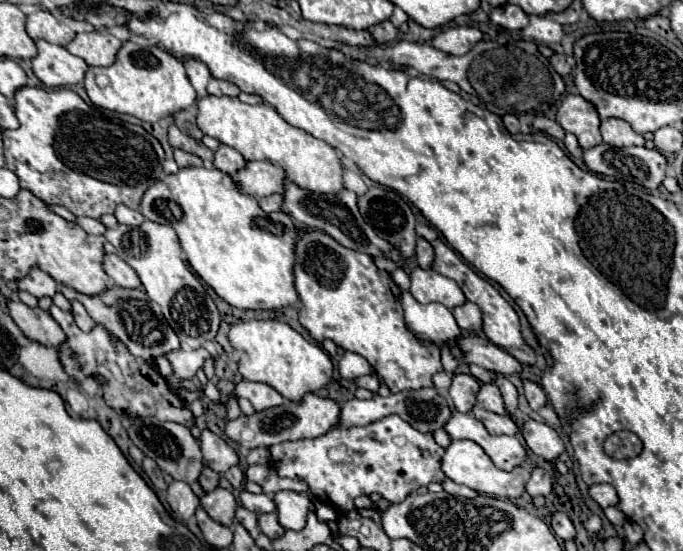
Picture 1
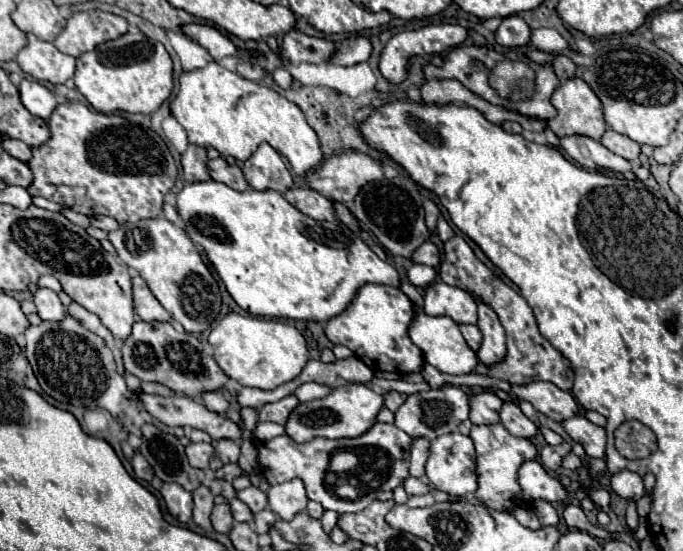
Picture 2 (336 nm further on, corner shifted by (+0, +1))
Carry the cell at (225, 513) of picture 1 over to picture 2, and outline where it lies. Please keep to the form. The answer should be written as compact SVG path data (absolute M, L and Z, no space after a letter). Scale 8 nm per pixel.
M221 503L221 505L215 505L215 507L213 507L211 523L213 523L215 531L219 531L219 533L229 533L229 531L231 531L233 517L231 517L231 507L229 507L229 503Z

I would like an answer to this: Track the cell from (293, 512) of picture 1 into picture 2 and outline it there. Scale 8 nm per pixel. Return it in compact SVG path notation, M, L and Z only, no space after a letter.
M293 479L293 481L287 481L287 483L273 485L267 491L267 497L269 497L271 511L277 513L285 521L291 521L297 513L305 511L307 501L309 501L301 479Z

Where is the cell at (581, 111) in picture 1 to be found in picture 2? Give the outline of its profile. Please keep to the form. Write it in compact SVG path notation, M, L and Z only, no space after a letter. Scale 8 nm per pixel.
M573 77L563 83L553 93L551 103L557 109L557 117L547 121L547 127L557 137L585 135L599 141L607 131L601 101L583 79Z

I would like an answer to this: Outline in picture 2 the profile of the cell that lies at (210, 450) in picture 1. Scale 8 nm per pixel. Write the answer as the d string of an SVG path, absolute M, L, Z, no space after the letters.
M189 443L185 447L185 451L187 451L187 457L189 457L189 463L197 469L209 469L209 461L215 453L211 443Z

